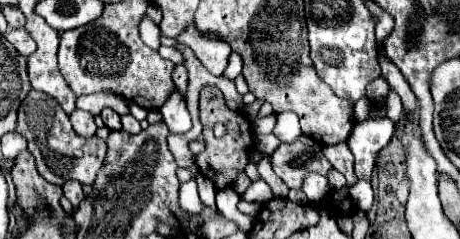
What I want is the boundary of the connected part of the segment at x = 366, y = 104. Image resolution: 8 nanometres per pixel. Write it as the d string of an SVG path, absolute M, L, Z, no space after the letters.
M364 96L355 103L354 118L357 121L364 121L369 117L370 110L371 110L371 102L366 96Z

